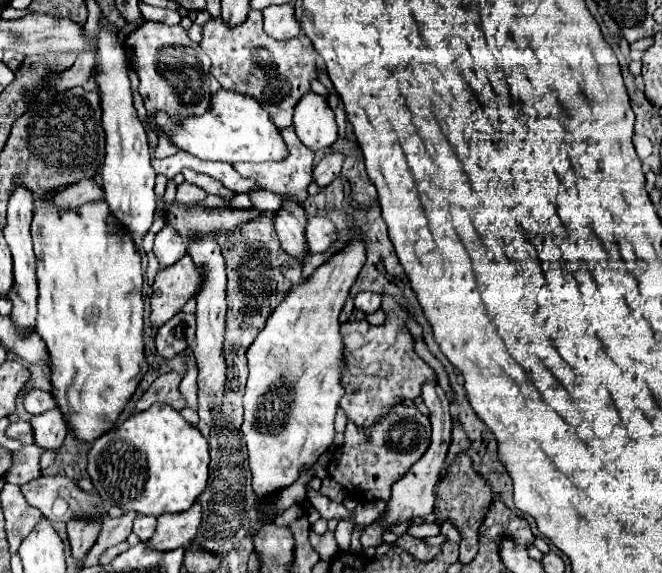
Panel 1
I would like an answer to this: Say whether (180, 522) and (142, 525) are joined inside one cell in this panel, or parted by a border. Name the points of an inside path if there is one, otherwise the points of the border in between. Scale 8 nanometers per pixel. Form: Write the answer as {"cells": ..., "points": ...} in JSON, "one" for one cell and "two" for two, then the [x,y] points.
{"cells":"two","points":[[146,542],[148,542],[152,538],[152,535],[156,532],[157,518]]}

